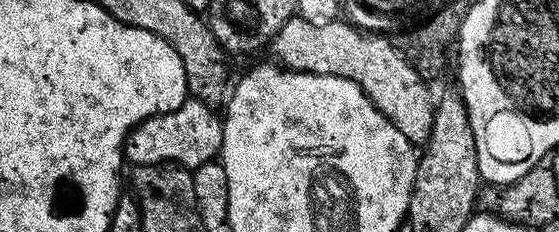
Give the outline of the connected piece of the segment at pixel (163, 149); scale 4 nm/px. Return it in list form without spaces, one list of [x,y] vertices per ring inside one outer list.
[[[187,97],[186,101],[167,114],[154,114],[135,126],[122,145],[125,161],[131,167],[161,166],[173,164],[184,166],[193,172],[200,164],[213,162],[222,148],[222,118],[198,98]]]

